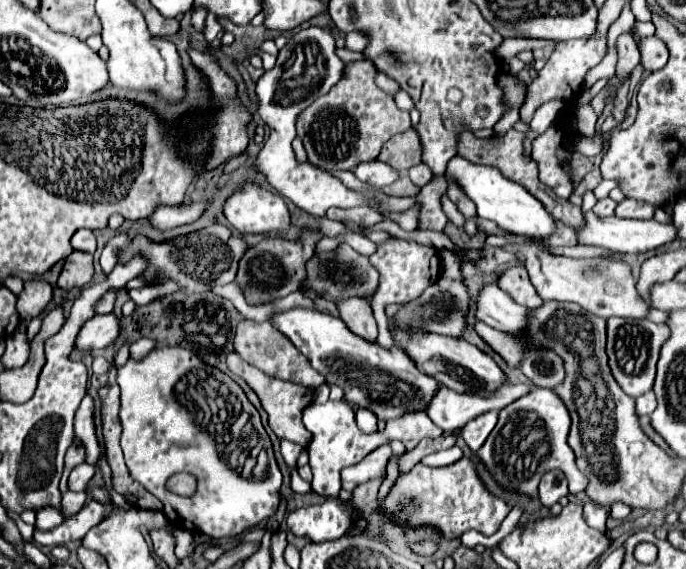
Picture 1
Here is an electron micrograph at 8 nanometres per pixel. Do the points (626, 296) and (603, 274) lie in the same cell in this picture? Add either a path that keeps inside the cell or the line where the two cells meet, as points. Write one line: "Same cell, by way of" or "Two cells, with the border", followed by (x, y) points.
Same cell, by way of (613, 288)

